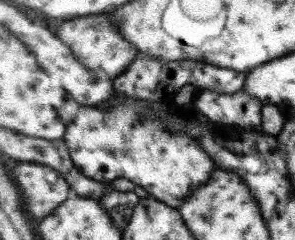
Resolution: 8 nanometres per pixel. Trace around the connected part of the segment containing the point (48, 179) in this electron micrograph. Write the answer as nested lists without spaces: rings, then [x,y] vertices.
[[[38,163],[16,166],[16,180],[20,190],[24,190],[30,214],[36,218],[52,215],[62,202],[70,199],[72,192],[70,183],[60,172]]]

